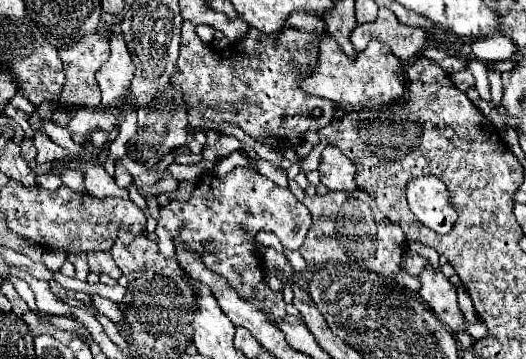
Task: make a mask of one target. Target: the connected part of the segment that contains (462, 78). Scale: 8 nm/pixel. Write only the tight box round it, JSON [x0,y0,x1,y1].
[447,68,475,88]

